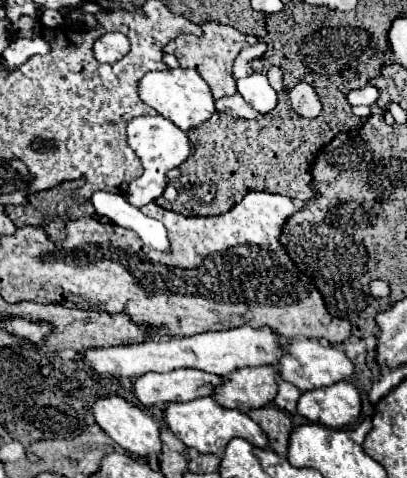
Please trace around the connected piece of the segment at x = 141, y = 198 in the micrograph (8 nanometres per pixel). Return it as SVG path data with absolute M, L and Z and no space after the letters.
M139 116L139 118L131 120L131 124L127 126L127 140L131 142L131 148L135 150L139 160L143 162L145 172L143 172L143 176L139 176L137 180L133 180L129 184L129 188L125 192L125 200L129 204L141 208L163 194L165 172L173 166L181 166L187 160L187 156L193 154L195 146L187 138L187 132L183 132L181 128L177 128L171 120L167 120L163 116Z

